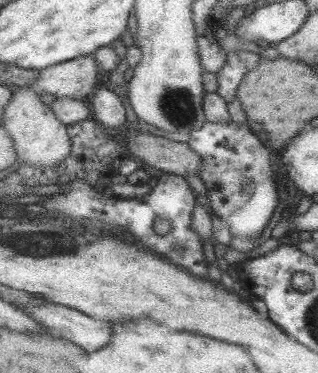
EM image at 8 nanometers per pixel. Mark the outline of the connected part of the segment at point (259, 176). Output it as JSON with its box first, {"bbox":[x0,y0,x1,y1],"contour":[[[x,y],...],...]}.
{"bbox":[185,121,279,238],"contour":[[[206,121],[200,128],[191,130],[185,141],[202,160],[197,177],[204,185],[211,211],[228,224],[232,237],[256,238],[263,228],[274,222],[279,214],[277,184],[270,170],[270,157],[273,150],[265,147],[261,138],[262,136],[255,135],[246,125],[234,121],[227,123]]]}

